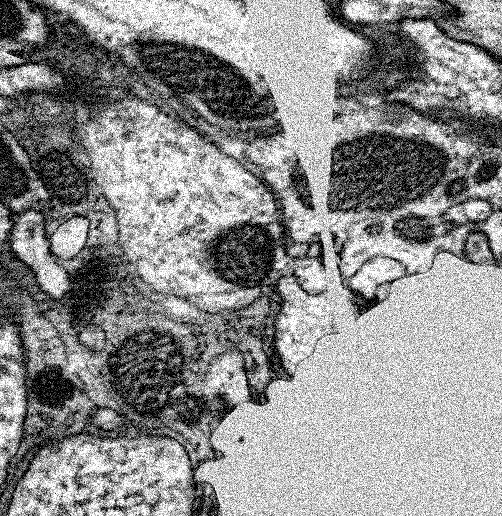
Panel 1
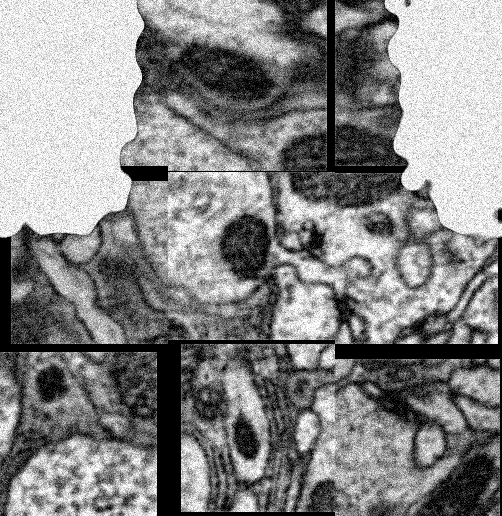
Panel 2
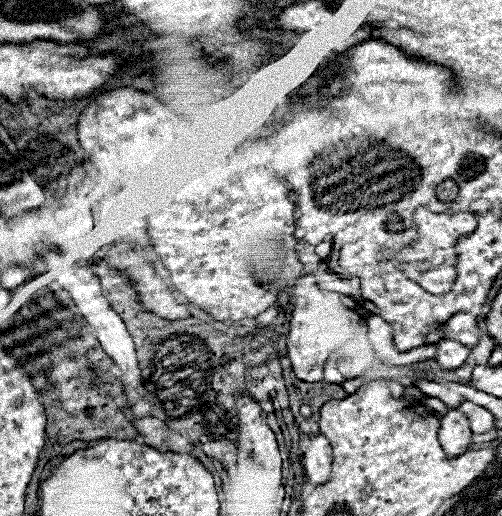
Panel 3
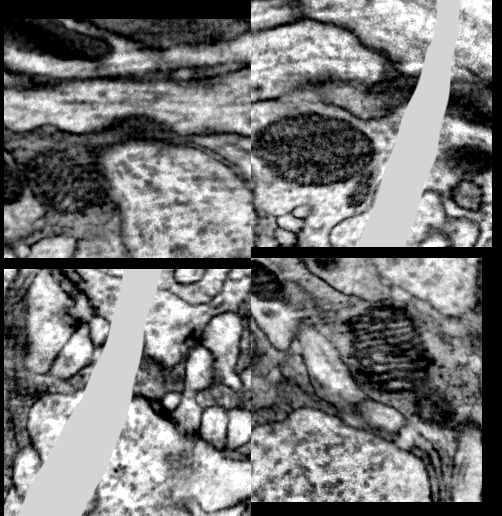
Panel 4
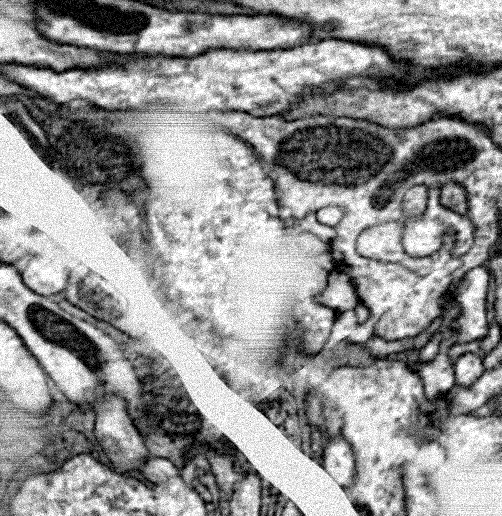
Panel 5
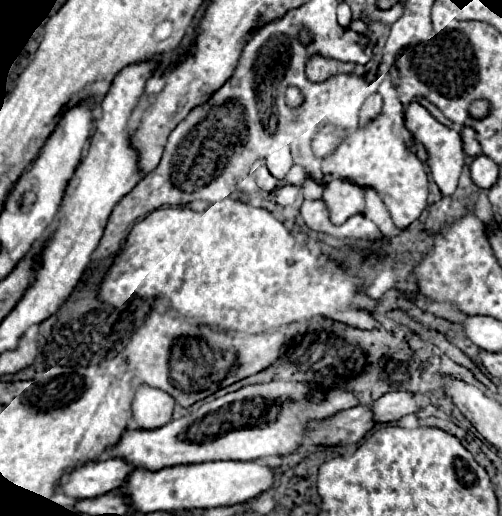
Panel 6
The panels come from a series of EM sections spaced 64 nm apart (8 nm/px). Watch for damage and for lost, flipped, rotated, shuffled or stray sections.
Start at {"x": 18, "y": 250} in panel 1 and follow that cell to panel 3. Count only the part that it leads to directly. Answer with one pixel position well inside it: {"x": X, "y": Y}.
{"x": 82, "y": 283}

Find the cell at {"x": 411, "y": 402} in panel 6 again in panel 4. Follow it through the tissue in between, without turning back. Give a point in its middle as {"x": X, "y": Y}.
{"x": 390, "y": 420}

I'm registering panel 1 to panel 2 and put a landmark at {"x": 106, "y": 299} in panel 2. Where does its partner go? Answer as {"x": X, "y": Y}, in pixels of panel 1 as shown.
{"x": 89, "y": 299}

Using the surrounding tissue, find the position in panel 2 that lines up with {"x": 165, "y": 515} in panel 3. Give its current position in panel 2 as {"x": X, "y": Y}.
{"x": 138, "y": 514}

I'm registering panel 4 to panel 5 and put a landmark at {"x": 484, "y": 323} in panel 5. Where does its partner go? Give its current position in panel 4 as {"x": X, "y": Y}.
{"x": 234, "y": 372}

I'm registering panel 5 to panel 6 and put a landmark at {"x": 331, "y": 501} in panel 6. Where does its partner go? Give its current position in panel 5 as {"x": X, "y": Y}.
{"x": 62, "y": 482}

